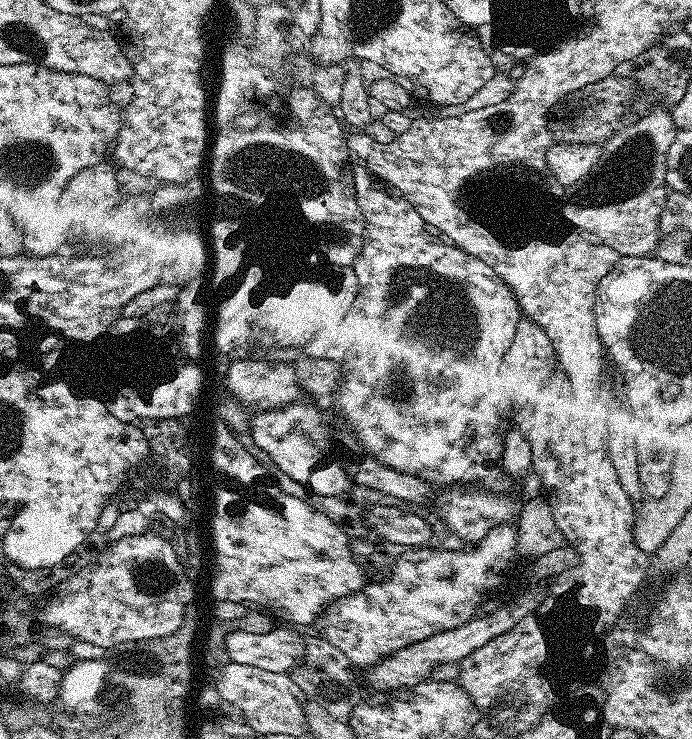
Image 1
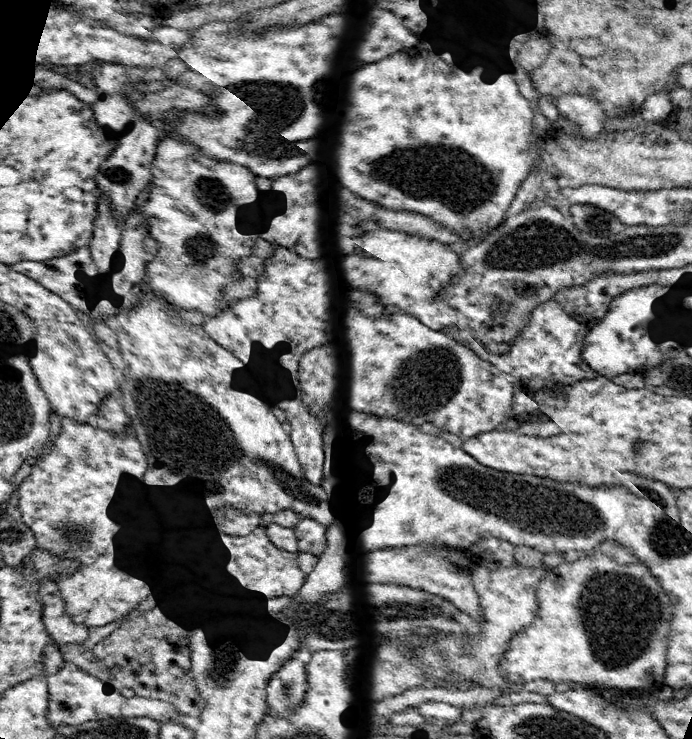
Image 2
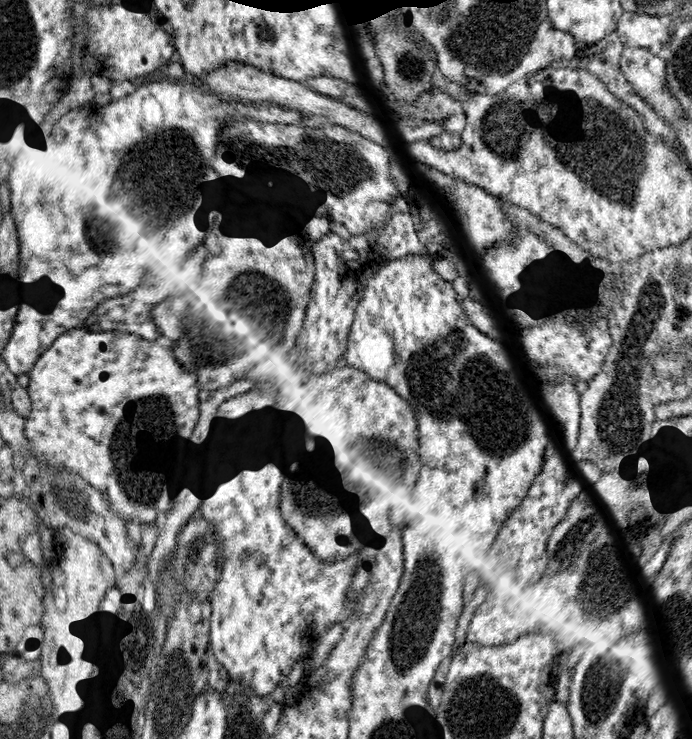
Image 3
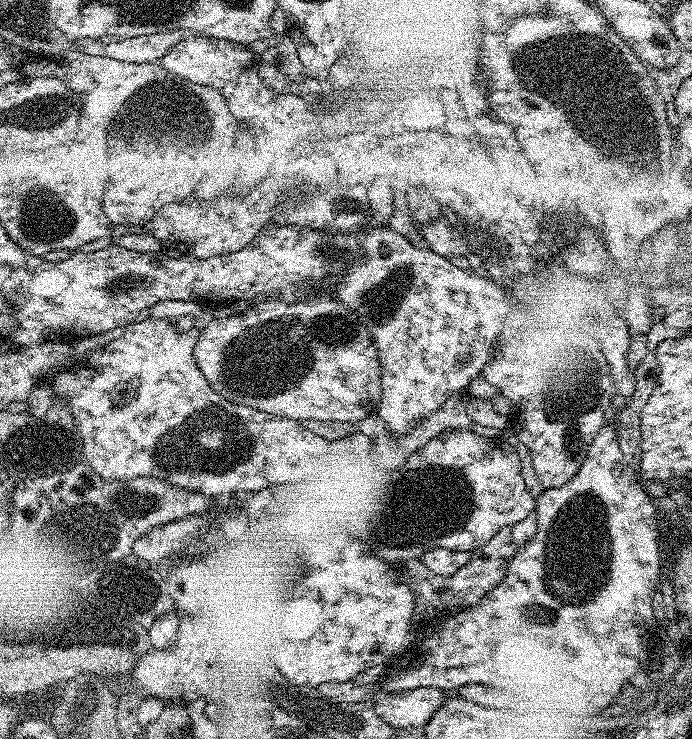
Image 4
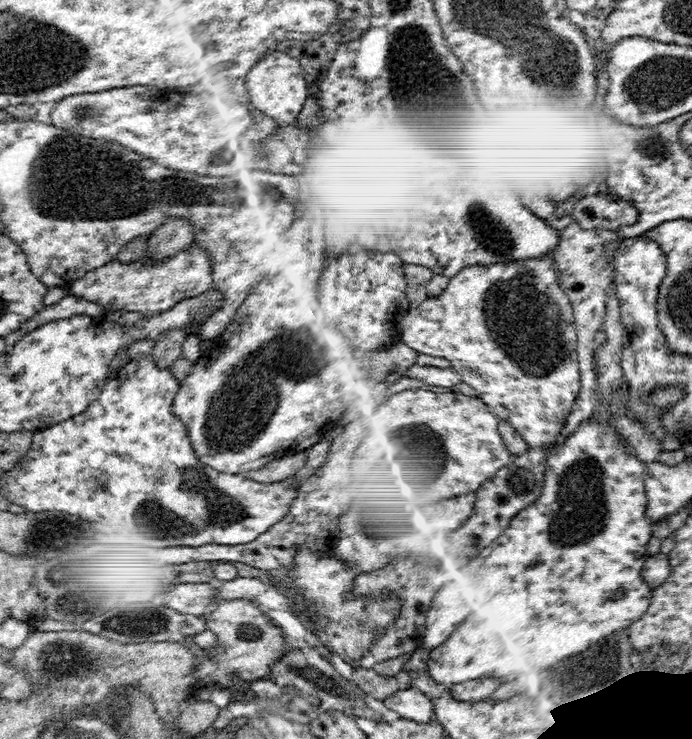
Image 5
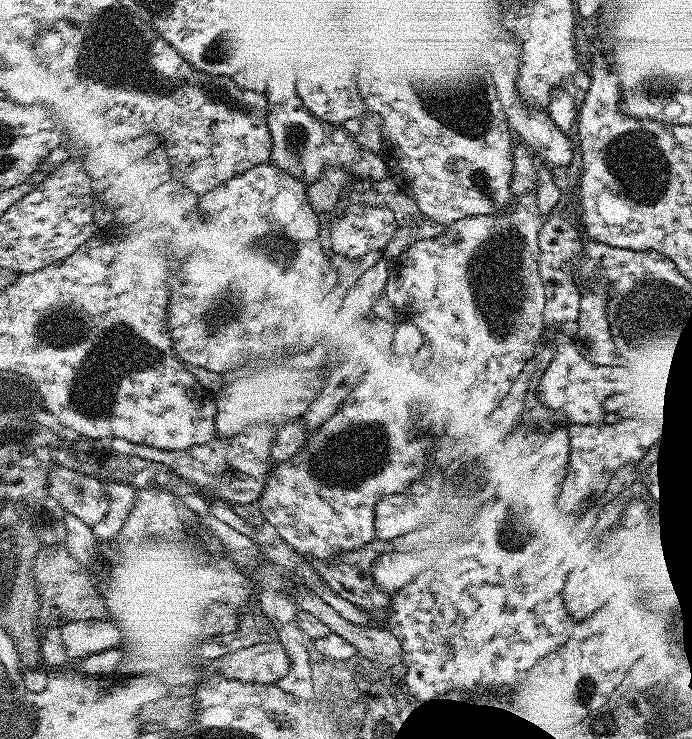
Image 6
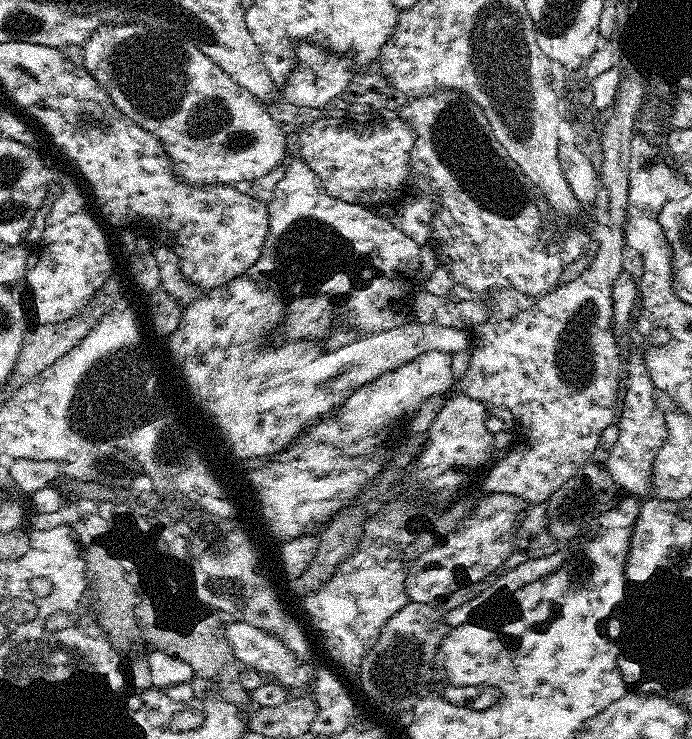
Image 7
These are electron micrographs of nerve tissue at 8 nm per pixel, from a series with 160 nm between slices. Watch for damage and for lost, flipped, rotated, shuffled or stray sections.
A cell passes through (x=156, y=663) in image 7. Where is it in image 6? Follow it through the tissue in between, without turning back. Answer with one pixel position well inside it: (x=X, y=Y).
(x=85, y=639)

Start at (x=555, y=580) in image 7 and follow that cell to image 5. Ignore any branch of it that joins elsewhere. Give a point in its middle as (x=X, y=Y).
(x=542, y=589)

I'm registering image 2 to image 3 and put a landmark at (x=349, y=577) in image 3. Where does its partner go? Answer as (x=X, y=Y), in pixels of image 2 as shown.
(x=513, y=430)

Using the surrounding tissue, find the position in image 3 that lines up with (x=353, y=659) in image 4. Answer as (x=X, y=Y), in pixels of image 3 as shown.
(x=51, y=383)

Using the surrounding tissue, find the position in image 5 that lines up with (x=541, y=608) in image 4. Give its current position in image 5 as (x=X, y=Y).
(x=533, y=558)

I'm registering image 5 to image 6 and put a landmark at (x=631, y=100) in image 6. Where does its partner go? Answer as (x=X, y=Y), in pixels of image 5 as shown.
(x=641, y=95)

